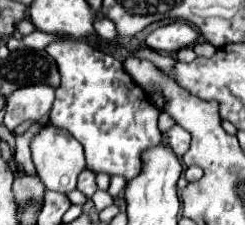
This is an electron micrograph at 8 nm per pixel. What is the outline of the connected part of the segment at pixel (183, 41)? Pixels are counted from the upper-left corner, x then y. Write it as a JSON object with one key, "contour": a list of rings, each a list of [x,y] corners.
{"contour":[[[173,22],[167,26],[155,28],[145,44],[157,52],[179,52],[181,48],[189,48],[197,42],[199,32],[187,22]]]}

